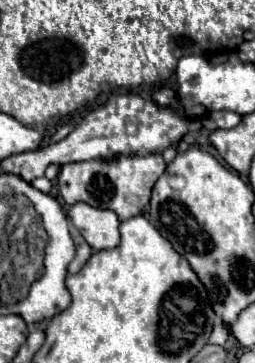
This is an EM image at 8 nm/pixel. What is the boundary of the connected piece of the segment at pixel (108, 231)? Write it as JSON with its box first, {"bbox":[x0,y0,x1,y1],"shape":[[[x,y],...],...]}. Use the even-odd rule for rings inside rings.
{"bbox":[68,203,120,251],"shape":[[[74,203],[68,207],[68,219],[96,251],[112,249],[120,243],[120,221],[114,211],[94,209],[88,207],[88,203]]]}

